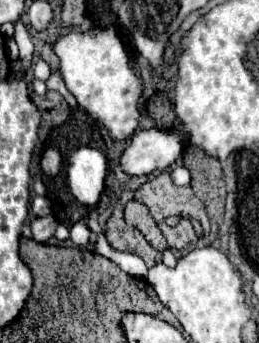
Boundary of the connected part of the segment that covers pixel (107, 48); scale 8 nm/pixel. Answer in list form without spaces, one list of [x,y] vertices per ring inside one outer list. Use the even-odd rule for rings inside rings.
[[[91,28],[87,32],[67,32],[53,44],[55,54],[61,60],[61,76],[67,90],[75,96],[93,120],[101,120],[117,140],[129,138],[139,122],[137,100],[143,94],[143,84],[135,76],[129,64],[123,42],[115,28]]]

